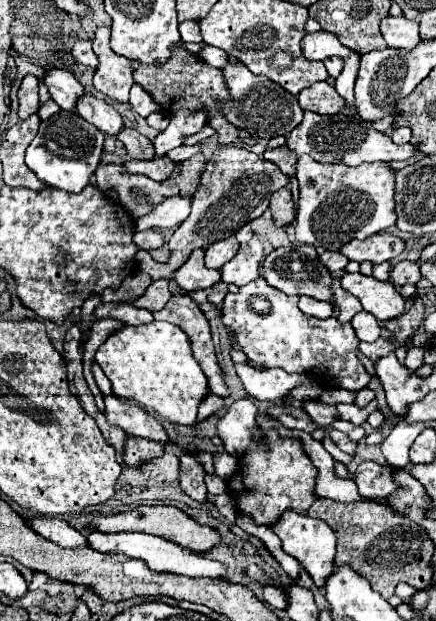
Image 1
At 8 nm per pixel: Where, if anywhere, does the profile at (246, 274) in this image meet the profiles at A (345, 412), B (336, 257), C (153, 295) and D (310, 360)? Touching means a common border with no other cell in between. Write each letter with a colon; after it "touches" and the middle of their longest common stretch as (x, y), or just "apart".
A: apart
B: apart
C: apart
D: touches (250, 282)

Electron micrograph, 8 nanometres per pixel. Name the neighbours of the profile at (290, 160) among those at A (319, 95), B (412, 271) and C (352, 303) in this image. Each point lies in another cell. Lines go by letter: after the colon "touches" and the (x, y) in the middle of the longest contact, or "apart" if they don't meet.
A: apart
B: apart
C: apart

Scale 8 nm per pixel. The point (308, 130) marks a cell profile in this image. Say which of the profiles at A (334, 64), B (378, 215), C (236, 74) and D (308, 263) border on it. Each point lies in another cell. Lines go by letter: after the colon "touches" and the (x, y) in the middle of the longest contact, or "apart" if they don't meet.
A: apart
B: touches (342, 162)
C: touches (297, 125)
D: apart

